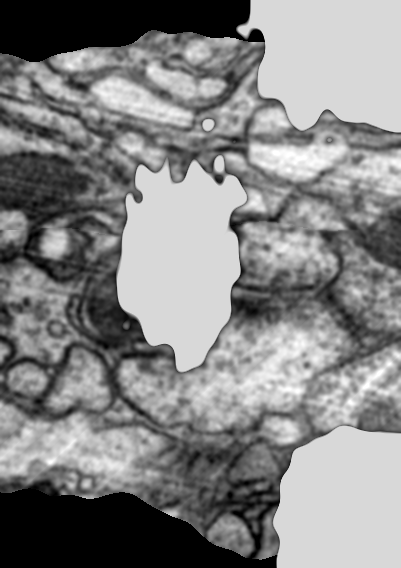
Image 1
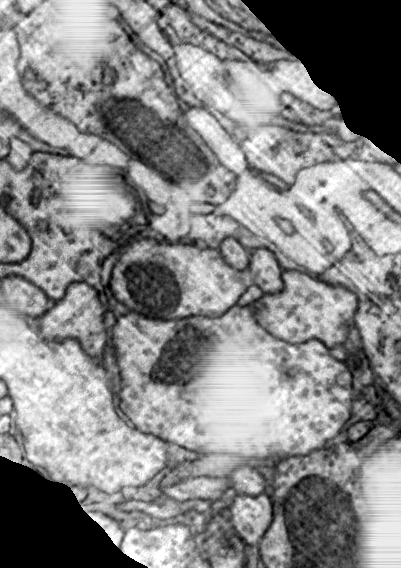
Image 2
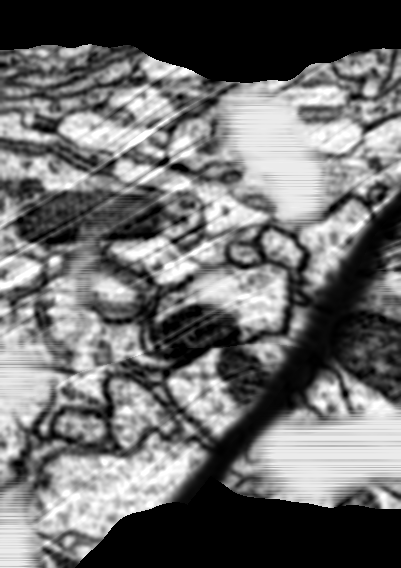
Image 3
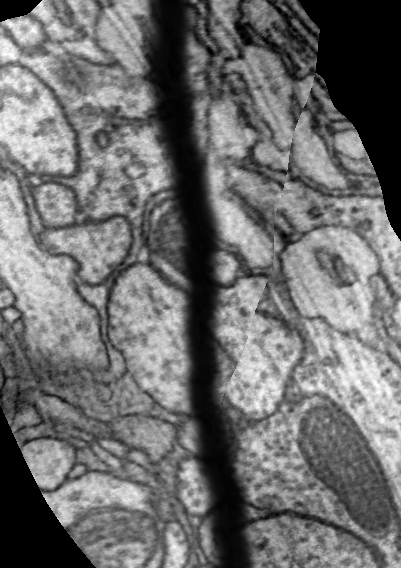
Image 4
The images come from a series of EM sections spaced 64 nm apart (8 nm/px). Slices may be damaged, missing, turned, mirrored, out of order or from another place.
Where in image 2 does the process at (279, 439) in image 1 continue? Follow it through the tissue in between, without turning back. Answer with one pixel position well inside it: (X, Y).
(247, 480)

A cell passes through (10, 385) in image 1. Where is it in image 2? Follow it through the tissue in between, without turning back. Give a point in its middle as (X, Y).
(26, 298)

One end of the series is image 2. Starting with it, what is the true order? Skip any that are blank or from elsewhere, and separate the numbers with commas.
2, 3, 4, 1

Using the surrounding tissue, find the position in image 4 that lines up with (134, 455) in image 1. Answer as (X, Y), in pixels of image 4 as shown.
(68, 334)

